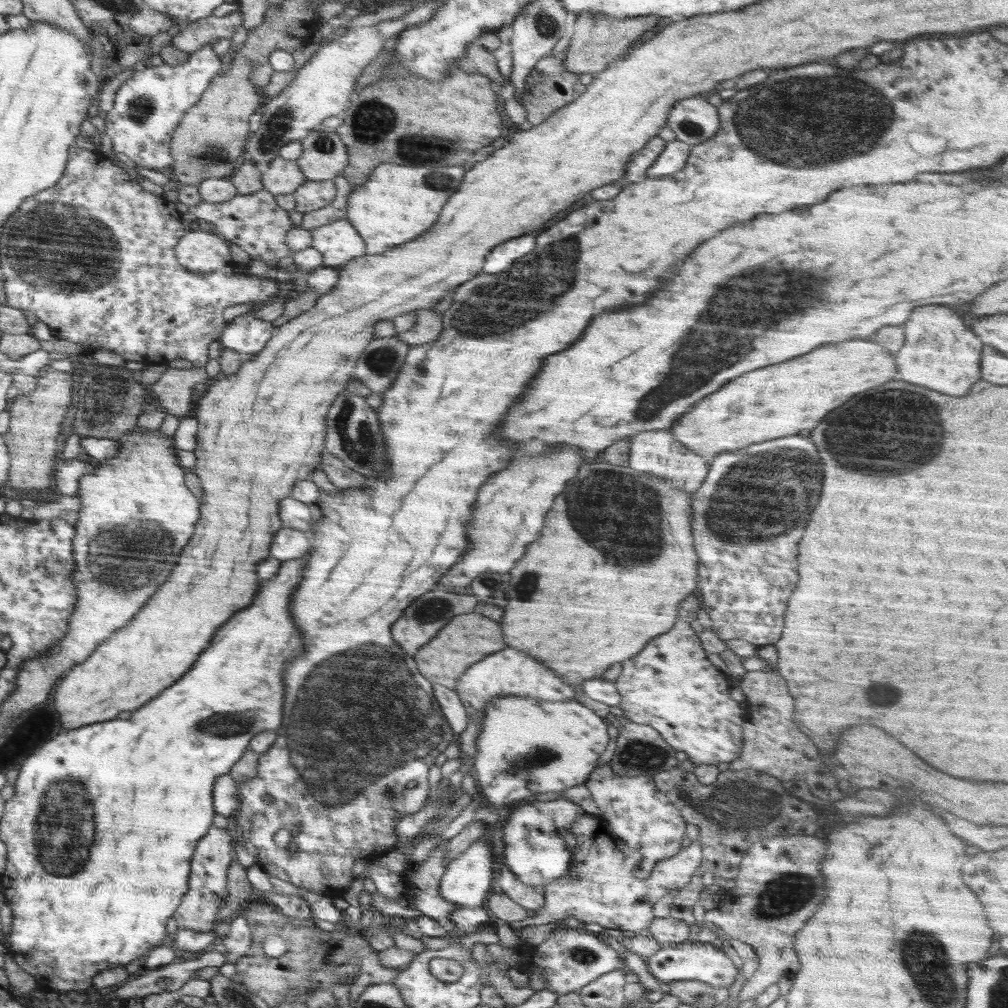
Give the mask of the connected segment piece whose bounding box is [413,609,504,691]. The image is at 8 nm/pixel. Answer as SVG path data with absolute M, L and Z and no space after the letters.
M478 609L468 614L452 618L434 638L418 649L414 655L417 671L433 685L440 684L455 690L458 677L462 676L469 666L482 660L489 654L502 650L502 632L494 620L484 616Z

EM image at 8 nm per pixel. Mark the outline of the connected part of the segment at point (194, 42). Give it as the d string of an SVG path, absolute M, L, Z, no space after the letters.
M236 11L222 17L207 16L198 19L173 32L168 45L192 54L206 44L213 44L220 38L232 38L236 28L242 25L242 11Z

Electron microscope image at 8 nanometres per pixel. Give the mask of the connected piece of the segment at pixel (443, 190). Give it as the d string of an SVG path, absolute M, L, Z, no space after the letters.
M380 164L370 172L366 182L352 187L346 220L363 238L366 255L382 254L392 246L405 245L422 236L438 220L442 206L458 190L462 178L462 166L428 168Z

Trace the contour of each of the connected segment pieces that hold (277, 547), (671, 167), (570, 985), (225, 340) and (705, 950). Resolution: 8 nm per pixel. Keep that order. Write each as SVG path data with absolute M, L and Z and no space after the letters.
M282 526L273 536L269 550L270 557L277 558L279 561L302 558L311 547L310 544L308 532Z
M676 139L667 142L662 154L646 169L647 178L676 174L686 164L690 152L691 146L685 142Z
M558 929L550 934L547 940L538 947L521 944L518 946L520 954L520 969L529 974L540 971L547 980L546 987L558 993L558 996L579 991L586 983L612 972L624 968L620 951L606 936L591 933L584 929Z
M254 309L230 320L226 329L219 334L221 348L237 353L242 363L254 359L270 341L274 334L273 322L266 322L254 316Z
M695 940L676 945L662 946L655 954L652 954L645 962L652 973L659 981L664 983L675 980L700 980L706 982L718 990L721 987L730 988L736 982L739 970L726 956L722 947L716 943L702 944Z

